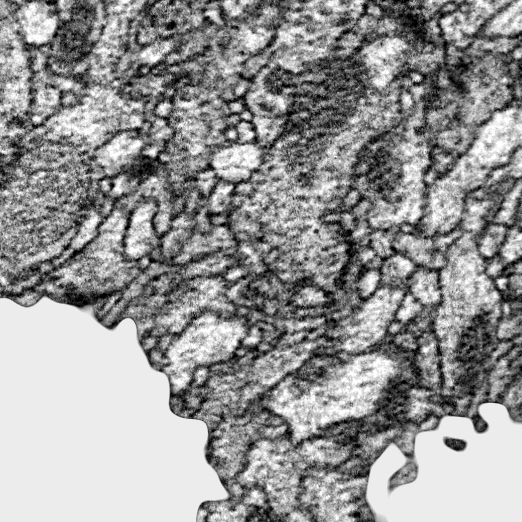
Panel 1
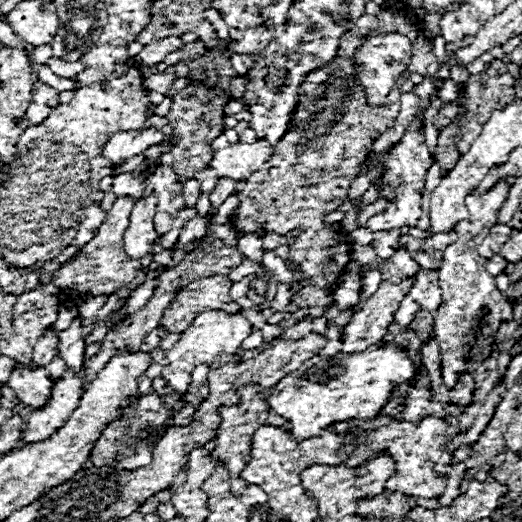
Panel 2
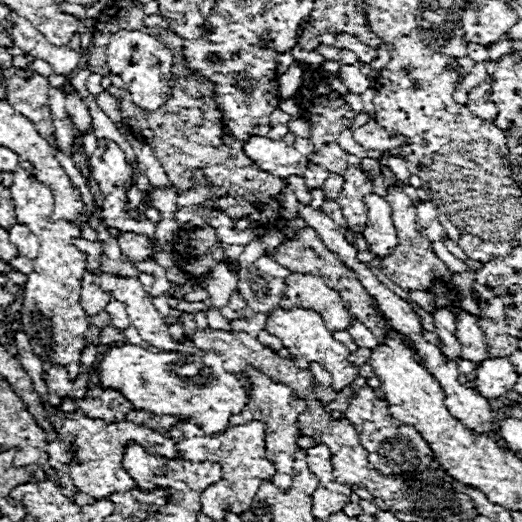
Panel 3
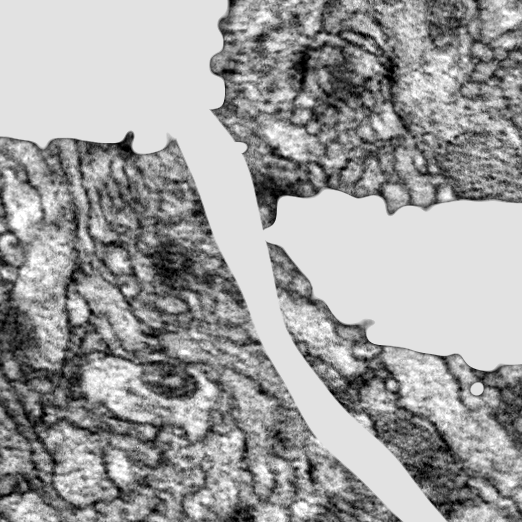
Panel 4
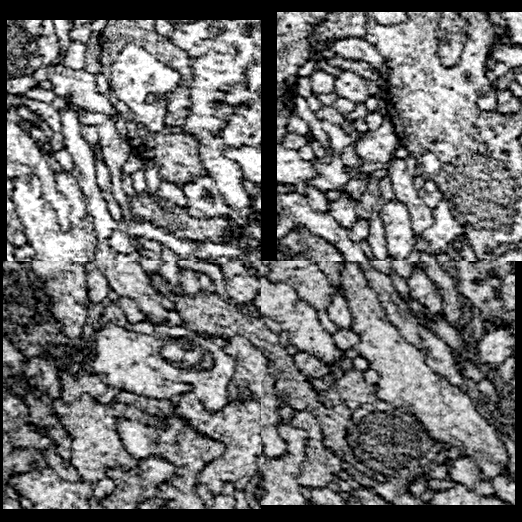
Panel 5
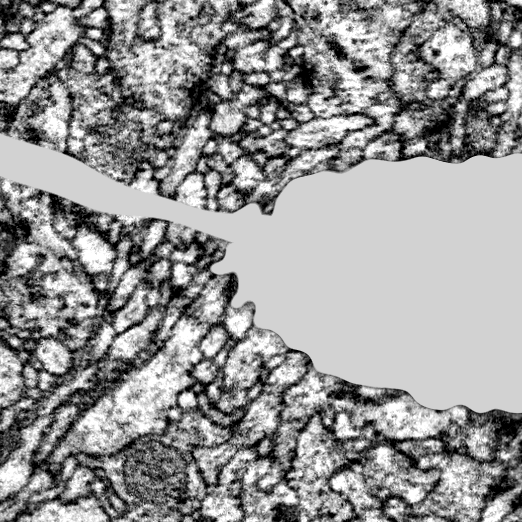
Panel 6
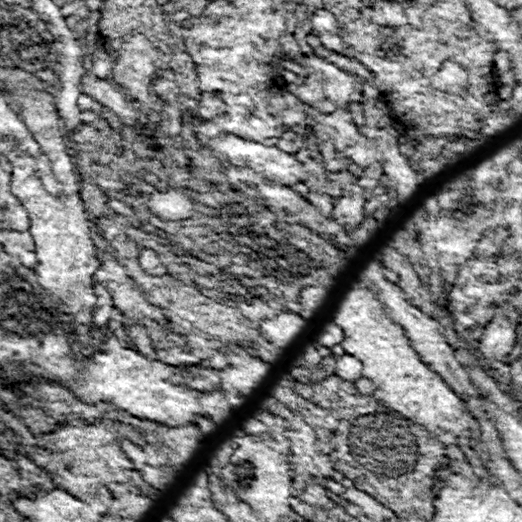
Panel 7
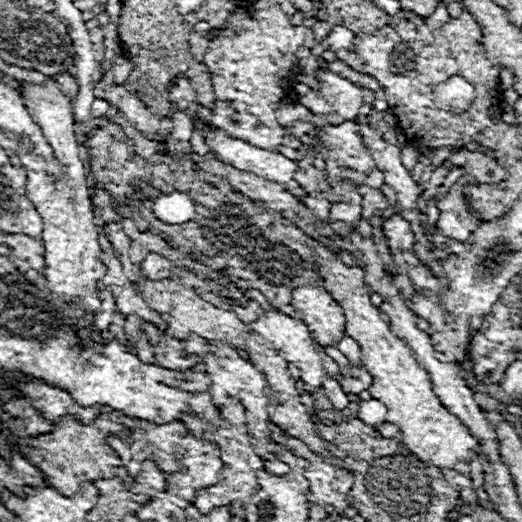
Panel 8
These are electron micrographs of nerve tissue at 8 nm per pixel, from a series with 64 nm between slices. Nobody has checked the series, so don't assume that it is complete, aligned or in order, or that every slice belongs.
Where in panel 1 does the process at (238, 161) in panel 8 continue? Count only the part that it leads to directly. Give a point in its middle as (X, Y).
(233, 165)

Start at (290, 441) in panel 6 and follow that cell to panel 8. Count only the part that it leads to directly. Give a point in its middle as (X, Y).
(230, 376)

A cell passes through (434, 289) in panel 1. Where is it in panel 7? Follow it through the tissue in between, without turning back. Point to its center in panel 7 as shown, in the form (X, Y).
(105, 309)

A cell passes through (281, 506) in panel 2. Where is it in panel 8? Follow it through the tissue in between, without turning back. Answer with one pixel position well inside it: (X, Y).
(237, 482)

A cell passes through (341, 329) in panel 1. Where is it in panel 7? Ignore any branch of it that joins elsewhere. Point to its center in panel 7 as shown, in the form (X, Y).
(128, 299)

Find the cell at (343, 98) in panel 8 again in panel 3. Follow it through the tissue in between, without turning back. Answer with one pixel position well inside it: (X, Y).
(355, 82)

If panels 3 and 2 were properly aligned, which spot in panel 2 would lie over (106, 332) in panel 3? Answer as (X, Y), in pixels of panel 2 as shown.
(415, 332)

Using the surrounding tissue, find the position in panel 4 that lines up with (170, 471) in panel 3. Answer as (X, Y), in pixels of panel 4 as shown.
(155, 481)

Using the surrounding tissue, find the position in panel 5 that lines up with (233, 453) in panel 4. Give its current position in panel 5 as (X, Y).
(253, 428)

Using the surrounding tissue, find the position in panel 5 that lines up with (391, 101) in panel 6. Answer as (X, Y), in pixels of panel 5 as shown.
(194, 128)

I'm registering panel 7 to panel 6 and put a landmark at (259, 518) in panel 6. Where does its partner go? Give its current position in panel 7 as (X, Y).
(272, 477)

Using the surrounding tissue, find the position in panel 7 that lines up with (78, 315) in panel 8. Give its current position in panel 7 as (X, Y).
(74, 311)

